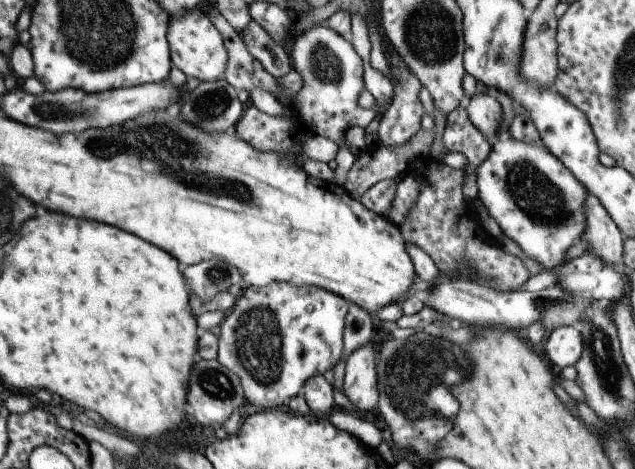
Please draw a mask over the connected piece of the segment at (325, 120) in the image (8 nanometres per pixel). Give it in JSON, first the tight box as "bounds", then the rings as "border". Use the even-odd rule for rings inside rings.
{"bounds":[289,24,379,186],"border":[[[326,24],[316,25],[295,37],[289,52],[294,70],[304,79],[304,87],[297,94],[298,99],[291,111],[297,118],[312,125],[311,132],[328,137],[340,145],[335,182],[345,186],[352,167],[357,163],[351,148],[352,129],[362,127],[365,130],[374,121],[379,110],[377,104],[372,109],[364,109],[359,103],[360,95],[366,87],[362,57],[358,55],[351,41],[344,39],[338,31]]]}

